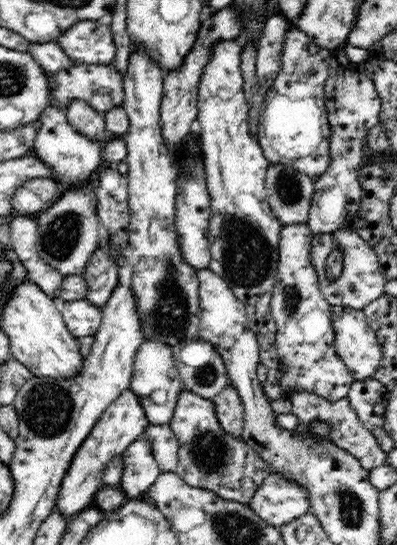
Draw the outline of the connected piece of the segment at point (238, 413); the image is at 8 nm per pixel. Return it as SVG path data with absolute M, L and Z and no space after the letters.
M227 385L214 397L213 402L223 431L233 437L239 437L244 427L244 407L237 390Z

